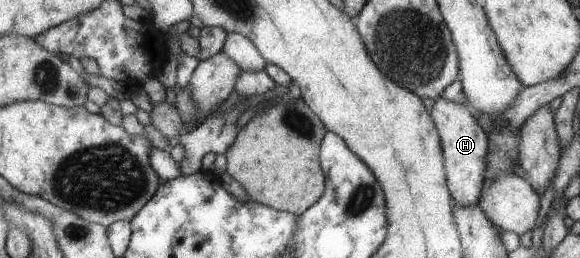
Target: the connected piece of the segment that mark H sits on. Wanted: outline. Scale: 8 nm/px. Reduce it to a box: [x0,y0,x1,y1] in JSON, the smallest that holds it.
[431,95,489,206]

